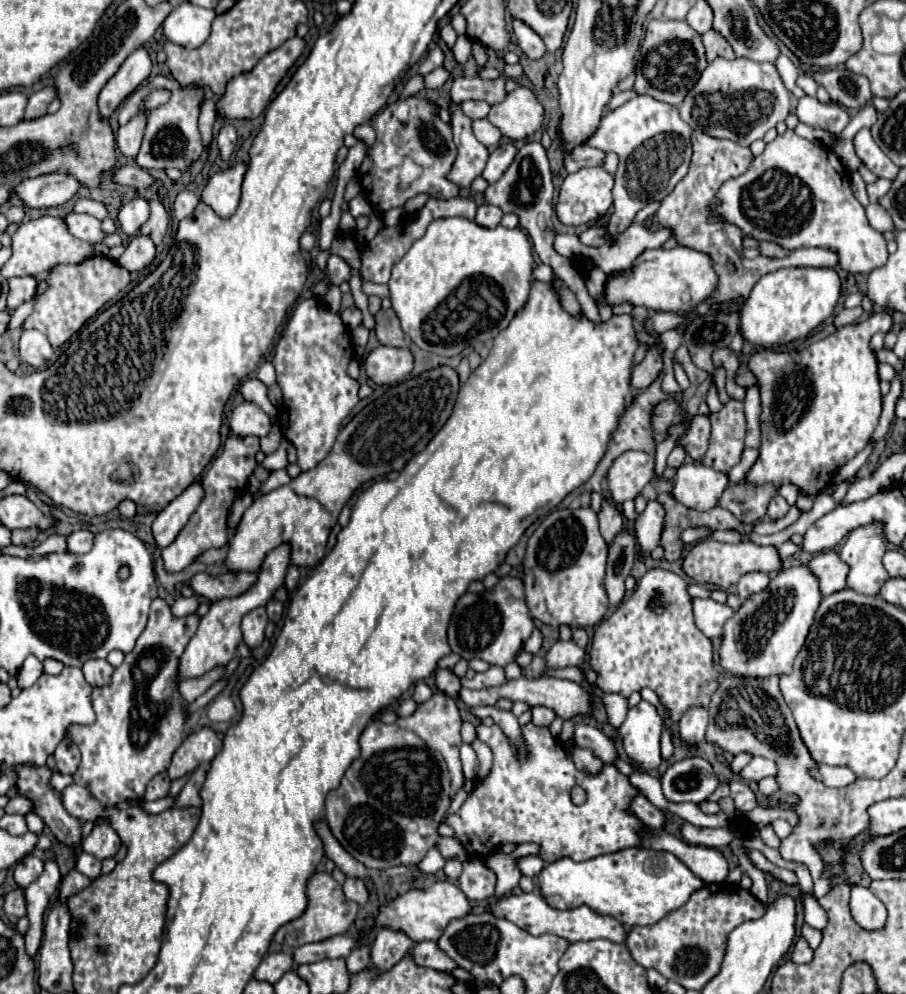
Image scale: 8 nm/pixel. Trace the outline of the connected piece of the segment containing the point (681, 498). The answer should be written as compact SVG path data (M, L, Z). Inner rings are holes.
M684 464L674 476L672 496L688 508L712 510L718 506L716 500L720 500L720 492L724 492L728 484L730 480L724 472L702 464Z

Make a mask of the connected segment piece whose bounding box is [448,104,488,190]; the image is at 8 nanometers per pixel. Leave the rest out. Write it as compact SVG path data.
M452 104L452 128L454 128L454 142L458 146L458 158L448 174L460 190L470 190L474 178L478 178L488 160L488 148L476 140L470 128L470 118L464 116L458 104Z

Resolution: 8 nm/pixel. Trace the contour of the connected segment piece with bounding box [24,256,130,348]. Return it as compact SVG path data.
M94 256L74 266L56 266L48 274L48 282L50 282L50 288L46 290L44 296L38 298L34 312L28 316L24 326L40 330L50 340L52 348L60 348L92 316L96 316L104 308L104 304L114 300L118 292L130 284L130 274L126 268L118 266L116 262L104 256Z

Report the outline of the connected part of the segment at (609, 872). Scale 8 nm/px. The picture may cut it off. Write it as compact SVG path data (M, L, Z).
M626 848L592 860L574 862L560 858L542 868L540 892L552 908L568 910L588 906L596 914L612 916L624 926L648 926L688 902L690 894L704 886L676 856L646 848Z

